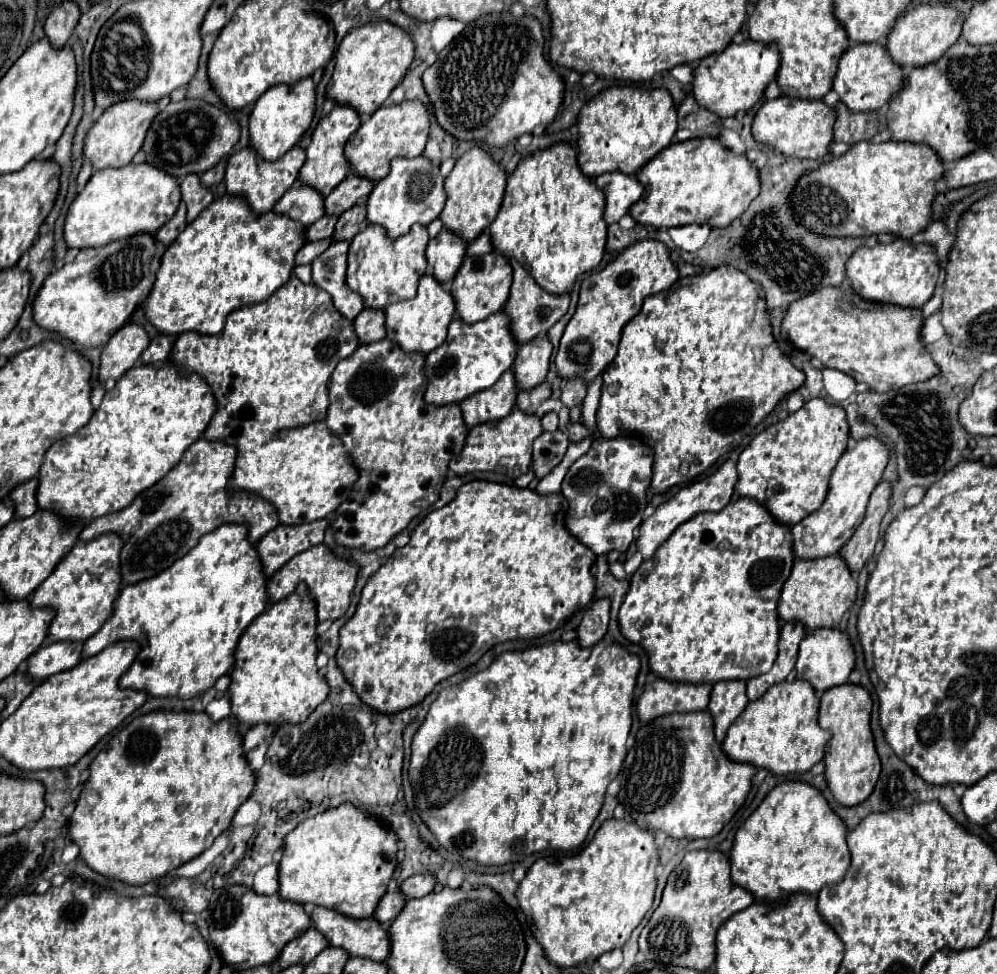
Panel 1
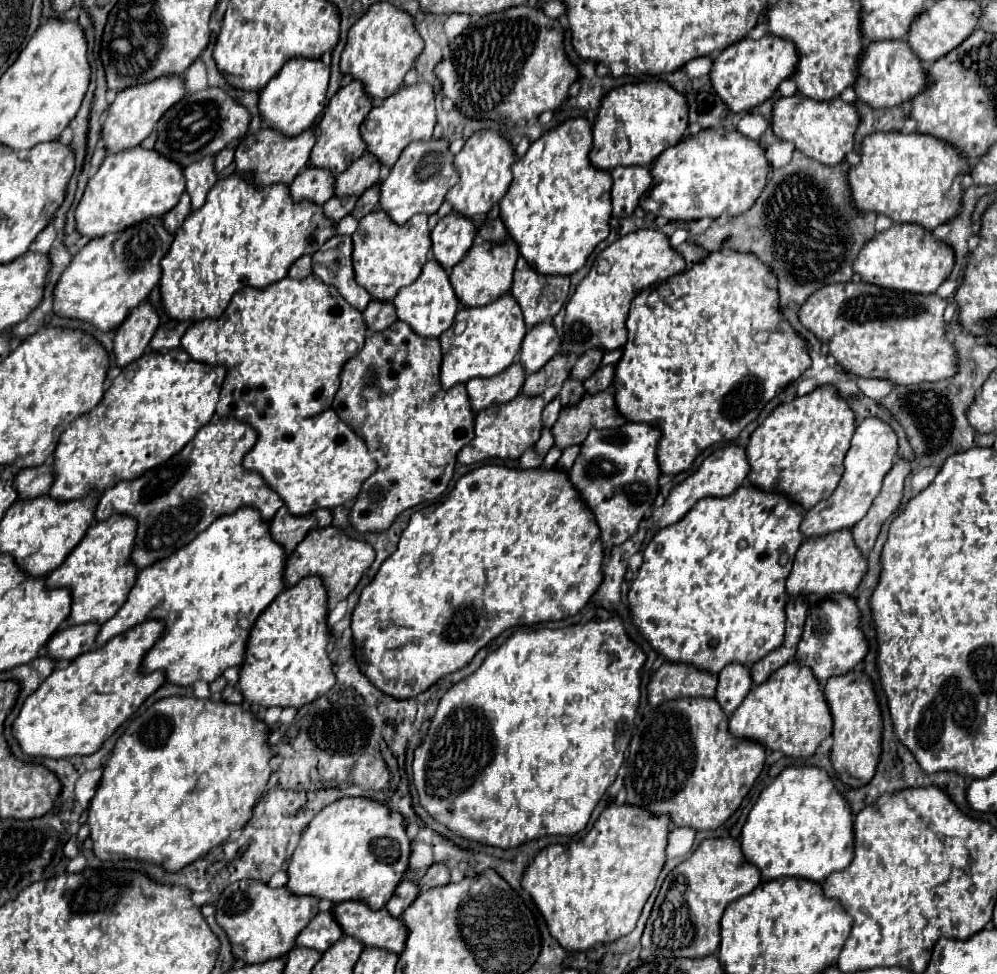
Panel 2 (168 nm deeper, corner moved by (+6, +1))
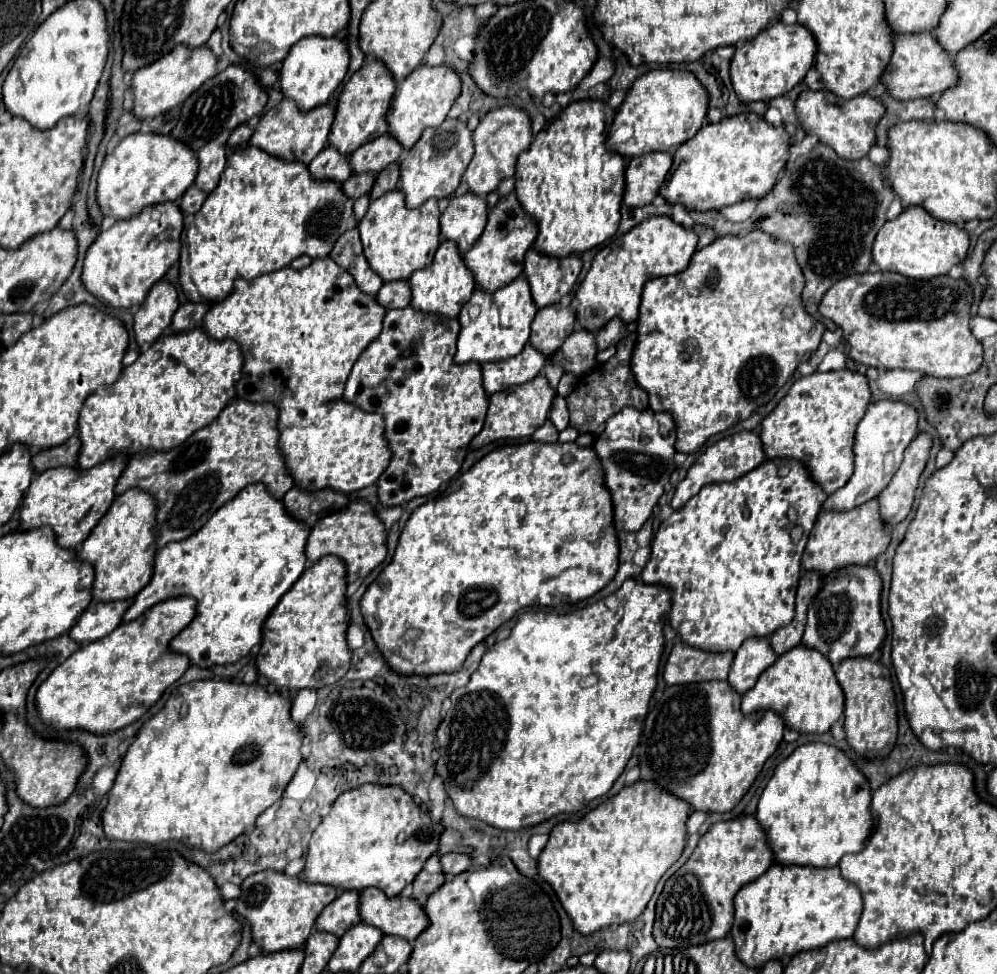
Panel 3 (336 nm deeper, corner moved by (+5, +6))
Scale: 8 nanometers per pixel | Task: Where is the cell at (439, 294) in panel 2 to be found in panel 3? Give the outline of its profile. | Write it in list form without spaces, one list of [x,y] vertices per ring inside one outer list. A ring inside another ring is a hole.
[[[443,241],[435,253],[433,263],[425,269],[415,271],[409,279],[409,283],[411,283],[411,291],[413,291],[411,305],[415,309],[445,315],[445,317],[457,317],[461,307],[471,299],[471,293],[475,289],[475,277],[467,269],[463,255],[459,253],[459,247],[455,247],[455,243],[451,243],[451,241]]]

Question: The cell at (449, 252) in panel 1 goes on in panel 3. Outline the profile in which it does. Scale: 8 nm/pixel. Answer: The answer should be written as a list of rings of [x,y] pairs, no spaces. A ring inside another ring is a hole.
[[[475,193],[451,197],[449,207],[441,215],[443,239],[457,241],[459,251],[469,251],[481,237],[487,223],[487,201]]]

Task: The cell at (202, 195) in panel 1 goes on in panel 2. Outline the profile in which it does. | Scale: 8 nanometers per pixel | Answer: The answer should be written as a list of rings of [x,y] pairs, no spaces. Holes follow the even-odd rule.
[[[206,156],[204,160],[184,168],[184,176],[186,176],[186,192],[190,194],[192,200],[192,210],[198,210],[202,208],[208,190],[218,180],[214,172],[214,156]]]

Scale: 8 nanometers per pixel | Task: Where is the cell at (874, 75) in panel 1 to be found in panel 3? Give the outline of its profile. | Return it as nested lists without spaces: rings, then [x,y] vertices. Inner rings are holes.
[[[913,33],[913,35],[897,35],[895,37],[895,51],[891,63],[883,75],[883,83],[887,85],[889,93],[895,99],[929,99],[931,95],[943,93],[949,87],[957,85],[957,69],[955,61],[947,55],[941,43],[937,43],[935,35],[931,33]]]

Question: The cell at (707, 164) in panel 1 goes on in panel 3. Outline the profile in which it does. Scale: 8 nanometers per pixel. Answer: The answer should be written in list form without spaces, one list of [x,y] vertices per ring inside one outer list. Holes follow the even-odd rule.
[[[751,111],[709,123],[675,151],[663,197],[673,205],[679,203],[697,211],[721,209],[737,201],[765,197],[789,161],[789,149],[791,135],[785,127],[773,127]]]

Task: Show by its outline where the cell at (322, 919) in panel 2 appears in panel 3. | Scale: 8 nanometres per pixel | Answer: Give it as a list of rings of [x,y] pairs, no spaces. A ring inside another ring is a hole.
[[[343,891],[333,903],[329,903],[315,925],[317,931],[329,931],[341,937],[347,929],[355,927],[359,917],[359,891]]]

